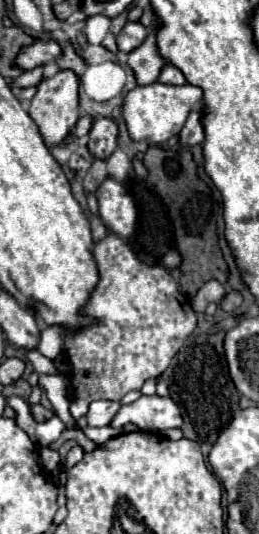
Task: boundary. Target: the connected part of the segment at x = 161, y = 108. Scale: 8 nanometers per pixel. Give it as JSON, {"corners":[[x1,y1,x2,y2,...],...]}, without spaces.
{"corners":[[149,83,137,85,125,95,123,101,123,117,127,123,129,137,133,141,147,141,147,143,165,143,169,137,177,135,189,115,189,111,201,103,203,93,199,87,193,85,163,85,163,83]]}

